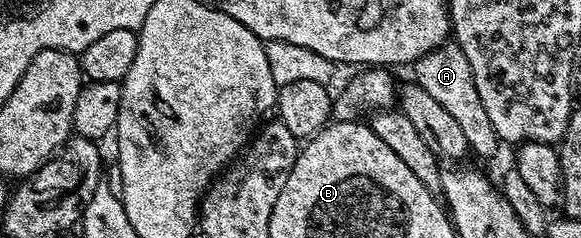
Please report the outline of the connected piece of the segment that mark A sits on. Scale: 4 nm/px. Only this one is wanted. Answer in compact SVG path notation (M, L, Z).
M454 42L441 44L439 48L430 50L430 54L416 61L414 71L415 83L420 84L422 90L427 90L435 100L442 102L442 106L446 106L446 111L460 123L461 129L466 133L469 149L480 156L494 155L496 147L501 147L502 141L497 138L490 117L482 107L482 98L478 98L478 86L474 86L470 62L466 62L466 54L462 54L460 47Z

